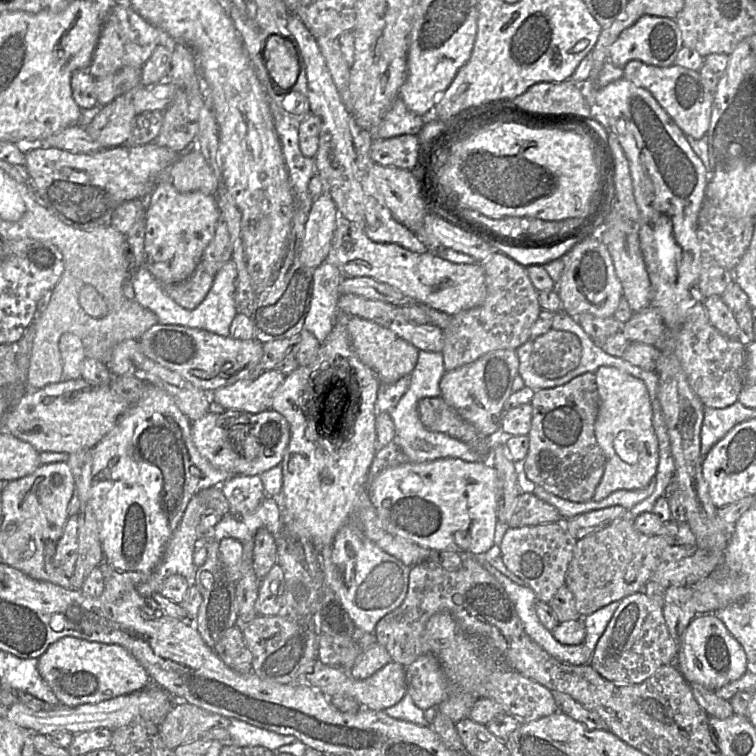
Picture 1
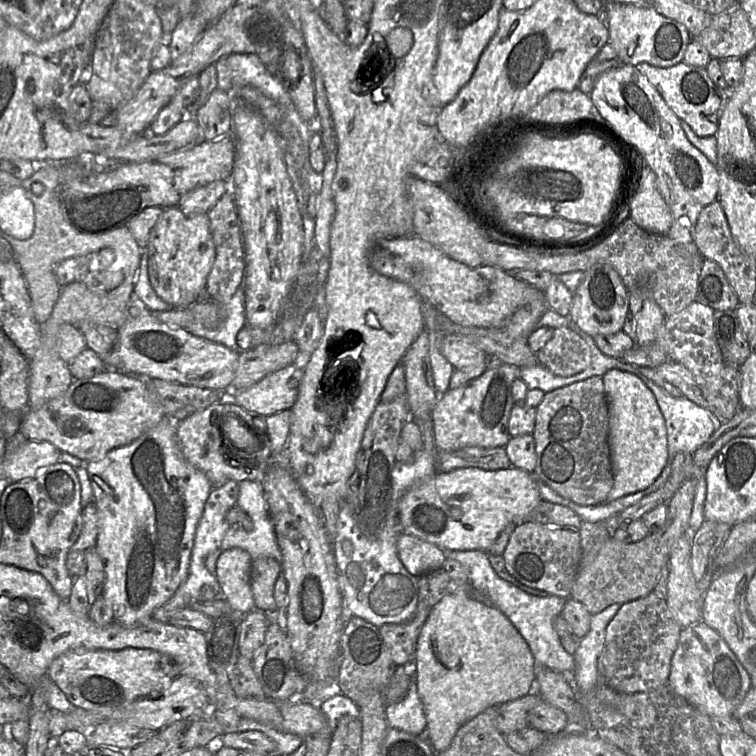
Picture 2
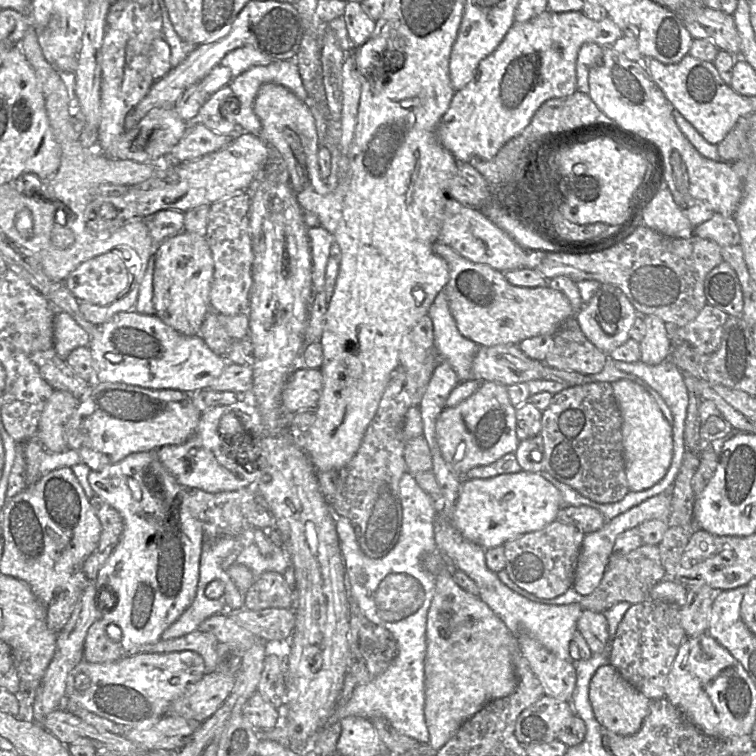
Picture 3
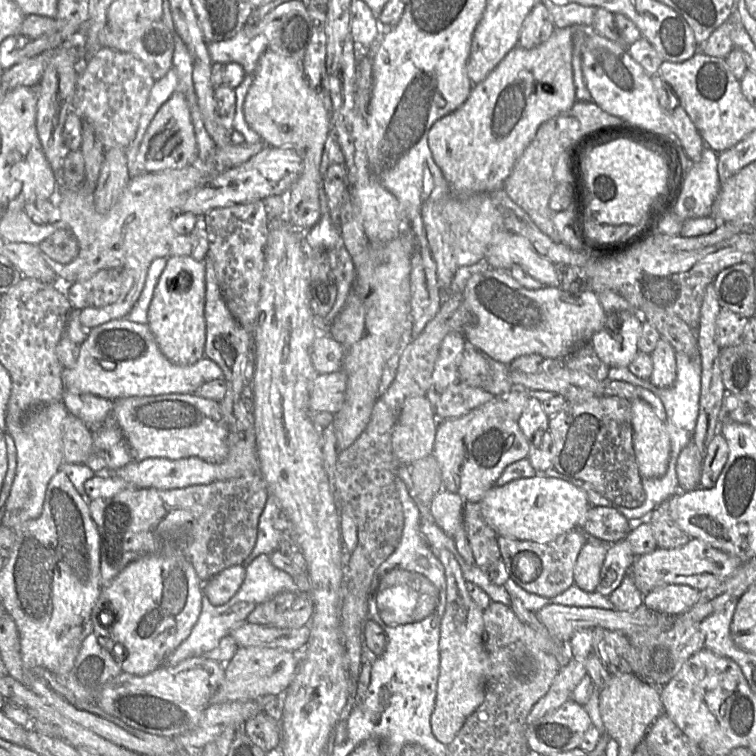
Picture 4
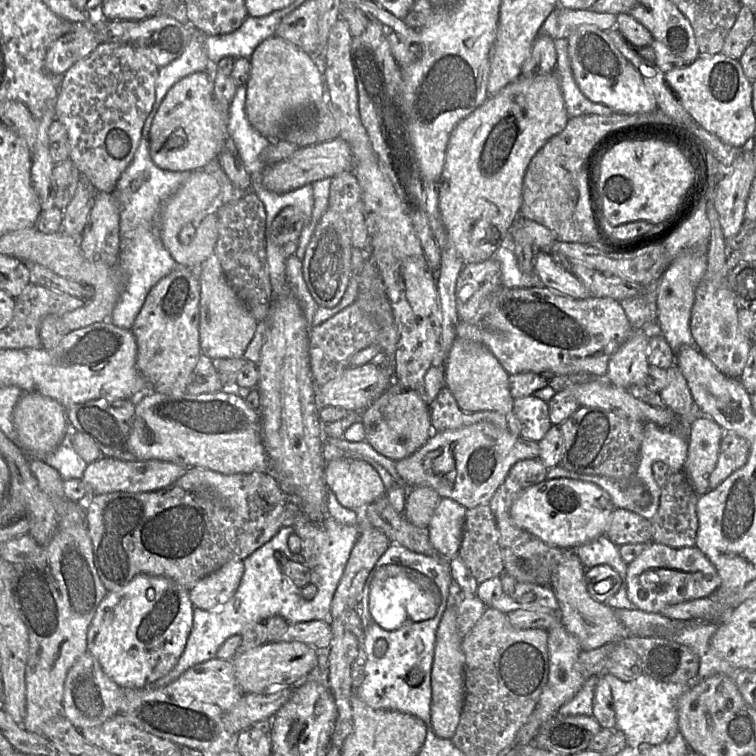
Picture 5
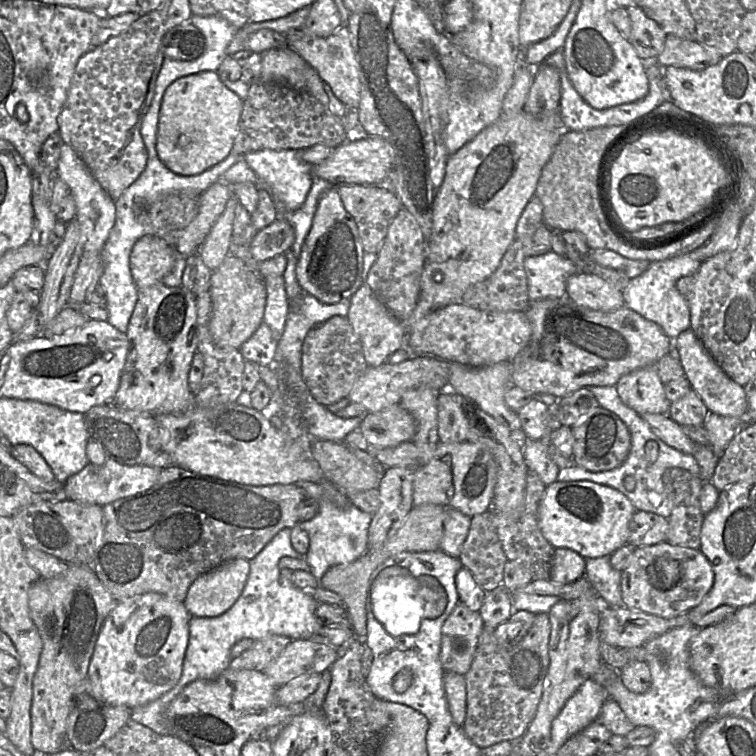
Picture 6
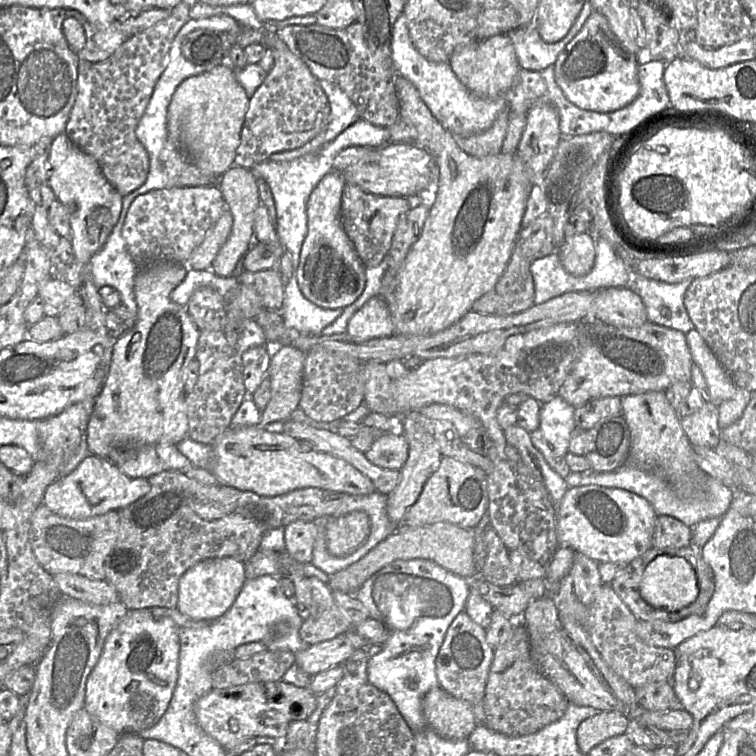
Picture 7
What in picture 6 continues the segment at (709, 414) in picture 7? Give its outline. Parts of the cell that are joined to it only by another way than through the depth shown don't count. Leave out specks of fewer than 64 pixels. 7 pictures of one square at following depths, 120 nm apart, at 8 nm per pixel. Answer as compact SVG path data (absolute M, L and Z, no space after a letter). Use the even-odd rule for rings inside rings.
M689 390L678 400L671 402L669 417L679 426L702 426L710 413L694 390Z

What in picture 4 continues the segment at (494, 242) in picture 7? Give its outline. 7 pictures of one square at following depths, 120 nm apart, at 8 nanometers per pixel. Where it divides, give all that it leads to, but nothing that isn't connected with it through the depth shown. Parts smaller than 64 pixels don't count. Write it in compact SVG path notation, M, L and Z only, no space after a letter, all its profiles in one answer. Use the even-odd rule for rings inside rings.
M555 28L550 38L532 49L514 47L480 83L474 84L469 98L454 112L436 121L428 134L428 144L453 193L472 195L504 188L516 161L546 121L570 110L576 102L573 80L573 28Z

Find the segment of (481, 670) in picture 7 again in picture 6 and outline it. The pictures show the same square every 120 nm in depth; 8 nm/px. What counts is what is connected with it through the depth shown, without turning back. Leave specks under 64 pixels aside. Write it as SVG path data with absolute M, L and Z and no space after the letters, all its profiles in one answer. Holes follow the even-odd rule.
M459 601L442 627L440 661L445 672L455 672L463 676L468 673L483 628L484 621L480 612L470 610Z

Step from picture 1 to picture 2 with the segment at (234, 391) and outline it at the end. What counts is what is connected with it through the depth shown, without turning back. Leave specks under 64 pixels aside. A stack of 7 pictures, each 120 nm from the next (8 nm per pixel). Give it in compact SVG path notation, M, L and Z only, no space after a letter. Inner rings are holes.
M290 364L251 387L234 392L234 401L245 410L262 416L289 410L296 402L303 374L303 369Z

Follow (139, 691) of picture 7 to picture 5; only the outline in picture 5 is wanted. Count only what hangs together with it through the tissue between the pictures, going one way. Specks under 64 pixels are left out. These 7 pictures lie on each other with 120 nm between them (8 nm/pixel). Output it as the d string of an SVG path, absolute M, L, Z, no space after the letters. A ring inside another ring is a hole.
M139 574L135 576L126 586L118 591L108 592L100 602L95 616L93 617L87 633L87 650L99 662L104 673L111 678L121 688L144 688L152 685L158 679L168 674L178 662L185 648L188 636L192 629L194 606L189 598L189 590L178 582L165 577Z

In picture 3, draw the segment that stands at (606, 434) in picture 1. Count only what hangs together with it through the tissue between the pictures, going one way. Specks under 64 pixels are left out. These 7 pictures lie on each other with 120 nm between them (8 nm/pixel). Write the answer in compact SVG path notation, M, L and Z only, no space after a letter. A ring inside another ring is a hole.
M618 380L611 385L623 419L622 437L629 490L635 492L651 488L662 480L671 465L672 426L642 386L629 380Z

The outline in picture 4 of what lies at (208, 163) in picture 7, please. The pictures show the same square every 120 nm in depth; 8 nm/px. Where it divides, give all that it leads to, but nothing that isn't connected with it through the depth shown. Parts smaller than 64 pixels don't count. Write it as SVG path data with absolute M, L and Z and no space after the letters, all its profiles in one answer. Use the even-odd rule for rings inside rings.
M174 92L155 114L140 143L138 162L146 172L180 169L200 162L190 110L181 92Z

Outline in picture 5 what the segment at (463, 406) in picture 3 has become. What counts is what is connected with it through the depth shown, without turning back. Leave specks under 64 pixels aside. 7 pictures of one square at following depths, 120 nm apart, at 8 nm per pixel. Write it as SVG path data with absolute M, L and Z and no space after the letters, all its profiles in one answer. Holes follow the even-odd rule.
M477 422L457 429L433 432L425 444L410 456L396 461L396 470L409 485L426 486L434 489L441 498L451 498L467 509L488 504L508 476L510 468L519 460L537 459L538 442L513 435L508 429L502 429L489 422Z

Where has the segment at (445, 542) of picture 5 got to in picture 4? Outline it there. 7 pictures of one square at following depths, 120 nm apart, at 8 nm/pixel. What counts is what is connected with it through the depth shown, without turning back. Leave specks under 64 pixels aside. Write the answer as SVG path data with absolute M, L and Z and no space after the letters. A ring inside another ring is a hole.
M443 488L430 503L435 523L449 537L453 537L464 522L464 501L460 495Z

